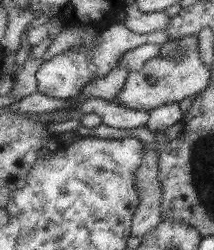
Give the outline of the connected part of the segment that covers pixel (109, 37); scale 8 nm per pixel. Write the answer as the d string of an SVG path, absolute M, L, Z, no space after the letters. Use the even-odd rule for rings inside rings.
M112 24L108 25L106 32L102 32L101 36L97 40L94 48L91 50L79 50L79 52L73 52L73 50L66 51L59 55L53 56L48 61L44 61L37 72L37 87L40 94L46 94L52 98L73 98L77 96L79 92L88 84L97 78L106 76L112 69L118 66L118 61L128 51L134 50L134 48L141 47L144 44L165 44L169 40L169 34L166 30L157 30L150 34L136 34L126 28L126 25Z

